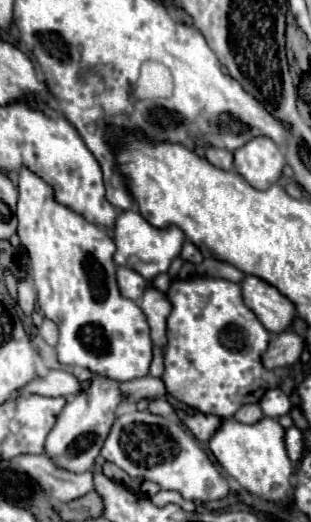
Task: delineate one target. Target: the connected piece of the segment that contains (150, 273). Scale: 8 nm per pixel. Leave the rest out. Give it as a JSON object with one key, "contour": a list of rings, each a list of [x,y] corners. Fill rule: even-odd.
{"contour":[[[128,209],[128,211],[120,211],[118,217],[116,217],[114,241],[116,241],[114,263],[124,265],[128,269],[134,269],[134,271],[142,273],[142,277],[152,281],[160,273],[166,273],[172,259],[180,255],[180,249],[182,249],[182,243],[184,243],[184,233],[176,225],[170,225],[170,227],[164,227],[164,229],[152,227],[138,211]]]}

